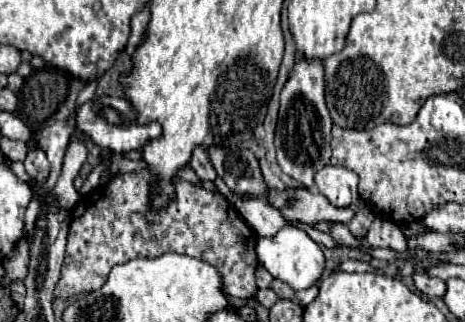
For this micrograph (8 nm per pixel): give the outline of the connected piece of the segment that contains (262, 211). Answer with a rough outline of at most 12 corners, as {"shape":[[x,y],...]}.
{"shape":[[216,187],[238,209],[258,237],[276,235],[288,225],[284,215],[264,199],[242,199]]}

